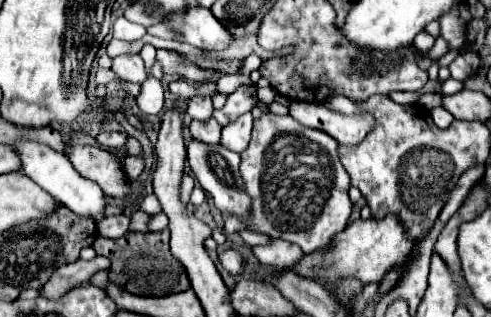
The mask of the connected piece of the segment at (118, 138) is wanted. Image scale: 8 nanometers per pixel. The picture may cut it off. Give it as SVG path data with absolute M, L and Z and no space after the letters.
M98 133L96 141L104 149L122 149L126 145L128 137L124 133Z

